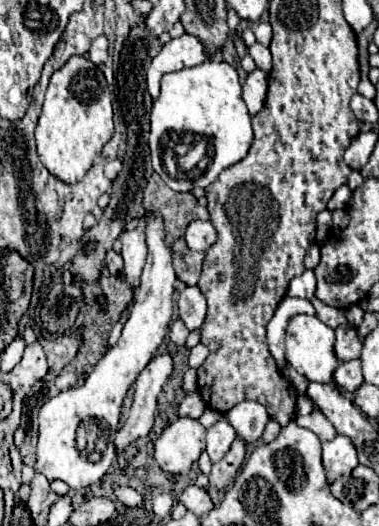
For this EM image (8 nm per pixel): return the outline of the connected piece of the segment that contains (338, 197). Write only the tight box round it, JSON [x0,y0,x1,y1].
[327,185,351,211]

